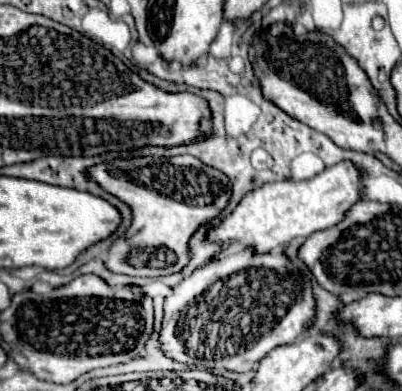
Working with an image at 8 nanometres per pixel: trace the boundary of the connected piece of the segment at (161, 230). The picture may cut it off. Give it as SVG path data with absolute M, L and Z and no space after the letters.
M192 155L112 159L88 169L90 181L124 201L132 211L130 229L118 237L104 259L112 273L158 277L182 271L188 263L190 235L214 219L230 199L230 179Z

